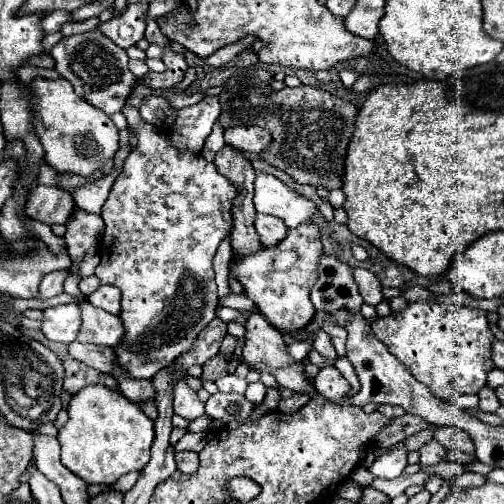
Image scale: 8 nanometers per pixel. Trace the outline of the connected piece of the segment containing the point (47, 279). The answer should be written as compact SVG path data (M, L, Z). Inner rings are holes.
M65 269L47 273L41 281L41 287L39 287L39 299L49 299L49 297L55 297L55 295L61 295L63 283L65 283L67 277L69 277L69 271L65 271Z

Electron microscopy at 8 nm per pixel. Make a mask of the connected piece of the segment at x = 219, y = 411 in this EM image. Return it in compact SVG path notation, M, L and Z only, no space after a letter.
M215 393L205 403L207 415L211 415L212 419L225 421L225 423L229 423L233 419L246 420L254 407L254 404L237 393Z

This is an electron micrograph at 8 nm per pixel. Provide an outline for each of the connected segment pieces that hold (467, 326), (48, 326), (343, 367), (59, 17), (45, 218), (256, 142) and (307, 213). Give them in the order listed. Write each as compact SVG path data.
M419 301L399 313L377 319L371 325L371 331L387 351L439 399L449 399L459 393L475 395L481 385L487 385L487 373L495 367L491 361L491 343L495 341L495 335L489 331L485 311L479 309Z
M77 303L45 309L41 331L49 341L71 343L75 341L79 327L81 327L81 309Z
M340 357L335 363L335 367L340 371L345 379L351 383L351 390L349 391L347 397L352 397L357 392L359 392L361 388L359 379L347 357Z
M53 11L49 15L45 15L43 19L43 31L45 33L53 33L53 31L59 31L63 23L71 21L71 13L69 11Z
M37 185L29 193L25 211L41 223L67 225L75 211L75 201L73 201L71 193L67 193L59 187Z
M245 125L227 127L223 135L227 145L245 153L255 153L255 155L267 149L271 143L271 135L261 127L245 127Z
M265 173L255 177L253 203L258 213L281 218L289 229L313 221L319 213L315 201L303 197L277 177Z

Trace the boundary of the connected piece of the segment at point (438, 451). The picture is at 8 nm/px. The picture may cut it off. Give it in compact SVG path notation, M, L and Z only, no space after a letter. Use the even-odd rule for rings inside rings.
M435 439L425 443L419 449L419 453L421 453L421 465L435 465L435 463L445 461L445 457L447 457L447 449L443 445L439 445Z

